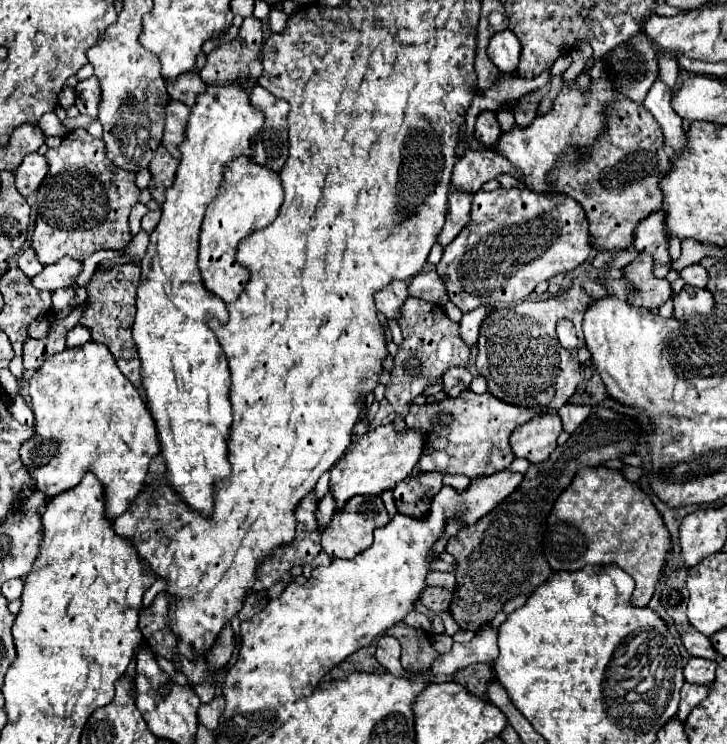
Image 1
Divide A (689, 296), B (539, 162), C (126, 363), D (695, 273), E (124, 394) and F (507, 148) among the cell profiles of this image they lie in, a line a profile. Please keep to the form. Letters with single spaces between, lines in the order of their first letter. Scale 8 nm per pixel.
A
B F
C
D
E

